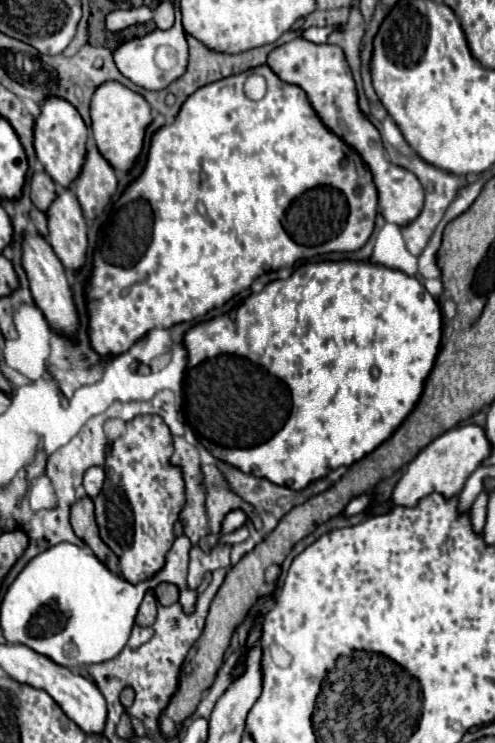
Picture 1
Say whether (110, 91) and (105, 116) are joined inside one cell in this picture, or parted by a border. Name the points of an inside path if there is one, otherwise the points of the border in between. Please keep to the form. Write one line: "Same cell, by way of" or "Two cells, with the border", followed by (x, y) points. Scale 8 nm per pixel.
Same cell, by way of (110, 119)

